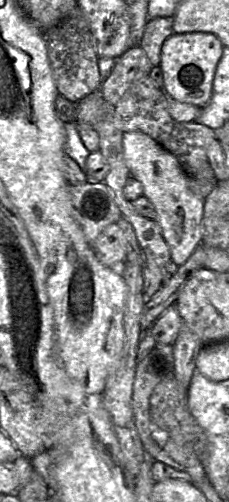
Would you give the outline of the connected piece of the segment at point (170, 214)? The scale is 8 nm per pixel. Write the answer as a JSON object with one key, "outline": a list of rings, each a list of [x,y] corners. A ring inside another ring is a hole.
{"outline":[[[141,132],[124,133],[123,149],[130,175],[143,187],[143,196],[153,204],[157,223],[170,251],[170,260],[180,267],[200,247],[205,199],[189,187],[188,177],[177,158],[150,136]]]}

